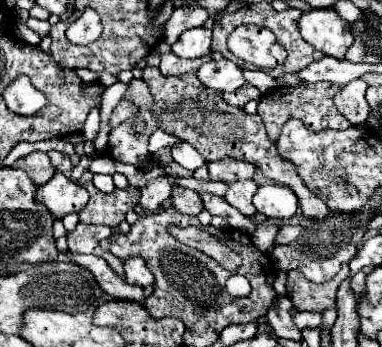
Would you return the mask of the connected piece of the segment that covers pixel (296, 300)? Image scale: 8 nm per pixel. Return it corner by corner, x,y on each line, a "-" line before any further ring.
343,264
339,274
325,282
325,284
313,284
303,278
297,270
287,272
287,296
293,300
293,304
299,310
317,310
323,312
327,306
335,304
335,296
339,290
339,284
349,276
349,264

